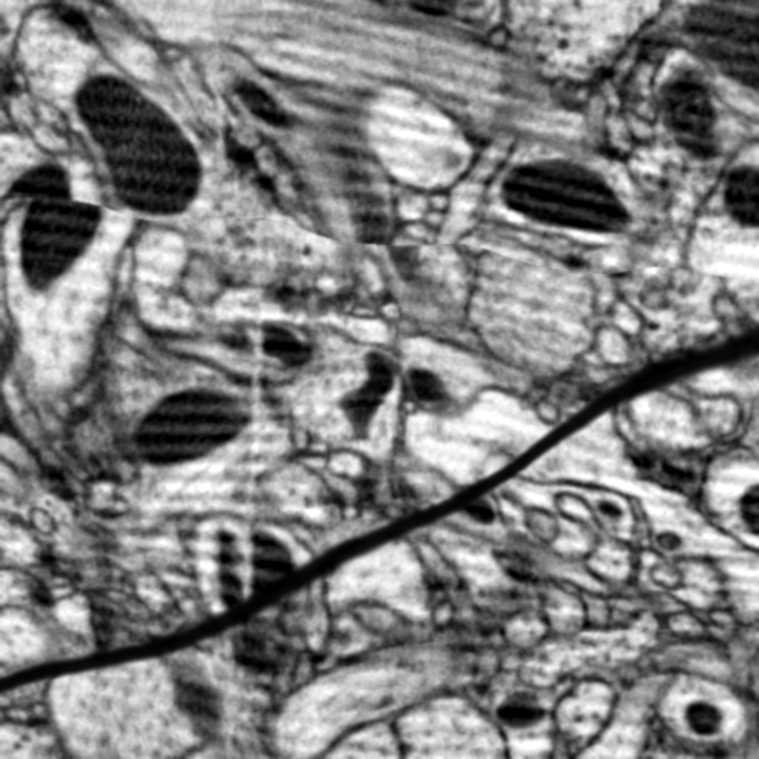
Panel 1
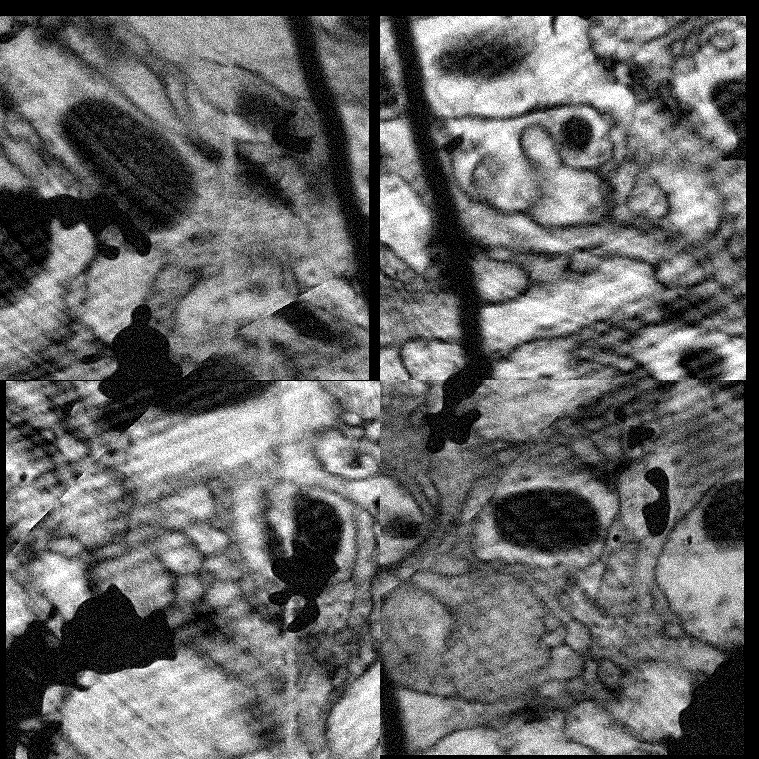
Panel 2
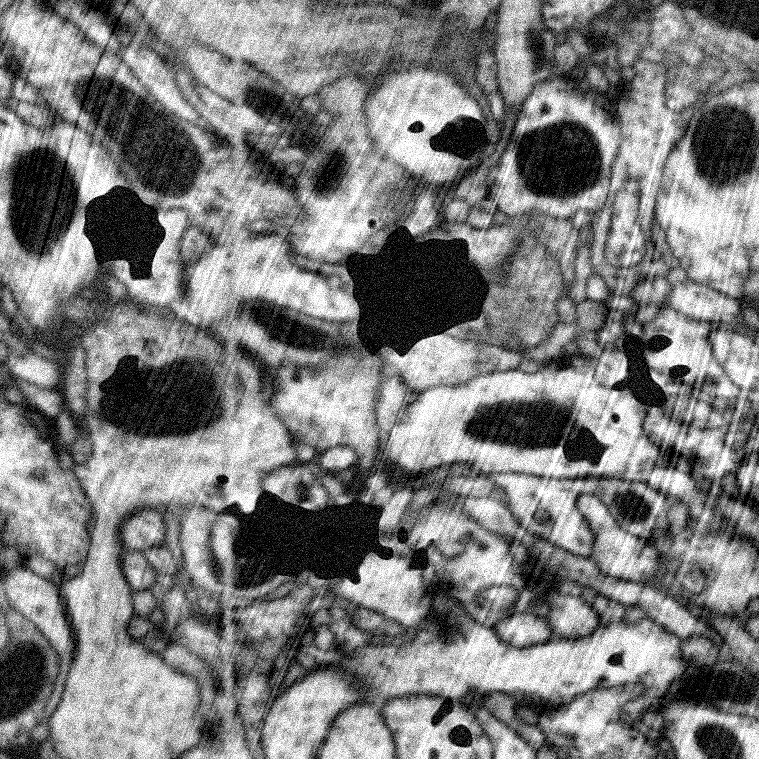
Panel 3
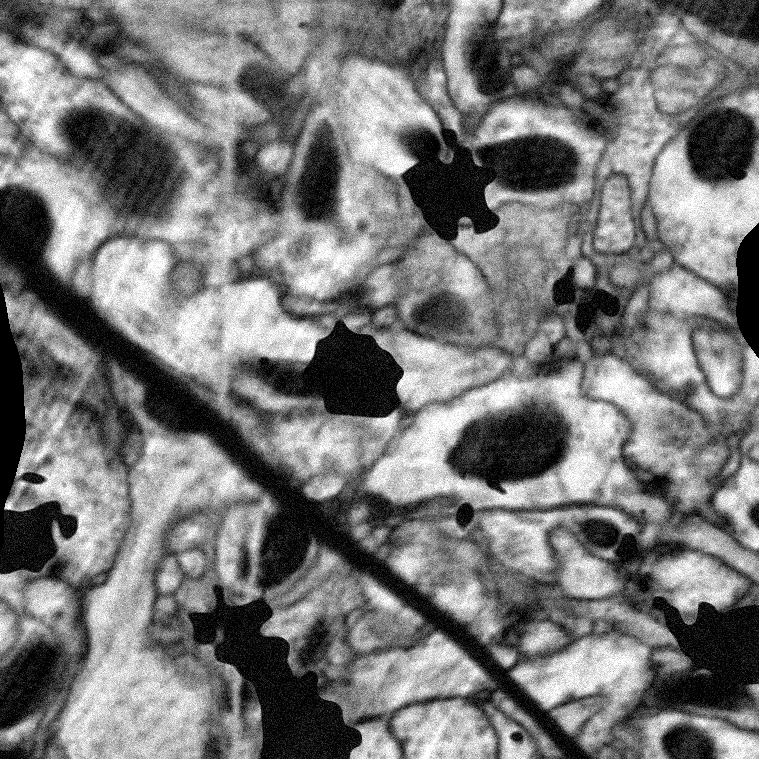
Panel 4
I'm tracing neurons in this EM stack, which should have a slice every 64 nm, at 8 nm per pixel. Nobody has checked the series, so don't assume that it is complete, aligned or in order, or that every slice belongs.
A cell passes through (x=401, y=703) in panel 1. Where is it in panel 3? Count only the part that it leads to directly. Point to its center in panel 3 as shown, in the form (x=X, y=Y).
(x=294, y=729)

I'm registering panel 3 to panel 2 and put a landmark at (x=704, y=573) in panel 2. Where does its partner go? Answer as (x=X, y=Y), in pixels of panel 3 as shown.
(x=700, y=213)

